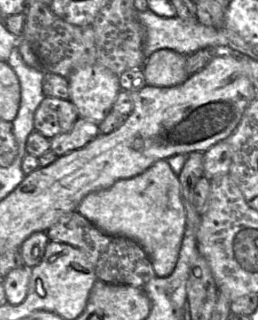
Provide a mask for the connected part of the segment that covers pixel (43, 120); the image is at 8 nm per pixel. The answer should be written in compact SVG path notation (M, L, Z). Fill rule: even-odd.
M44 97L34 114L34 130L45 138L68 132L79 118L70 100Z

